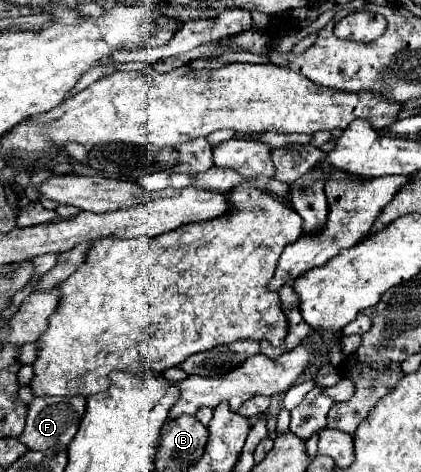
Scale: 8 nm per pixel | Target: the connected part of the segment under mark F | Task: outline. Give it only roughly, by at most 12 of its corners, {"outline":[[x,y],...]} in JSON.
{"outline":[[33,397],[19,441],[67,447],[85,397]]}

